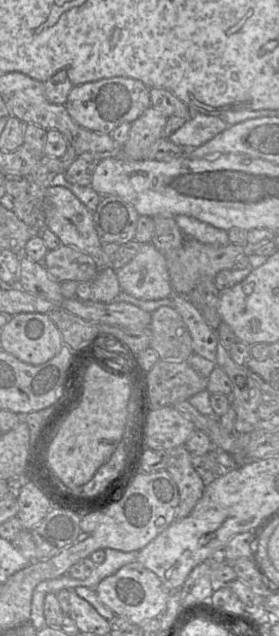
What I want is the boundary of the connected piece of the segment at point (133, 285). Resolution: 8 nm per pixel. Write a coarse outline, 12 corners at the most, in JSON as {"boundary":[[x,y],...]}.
{"boundary":[[143,243],[116,271],[121,291],[141,300],[171,297],[166,259]]}

